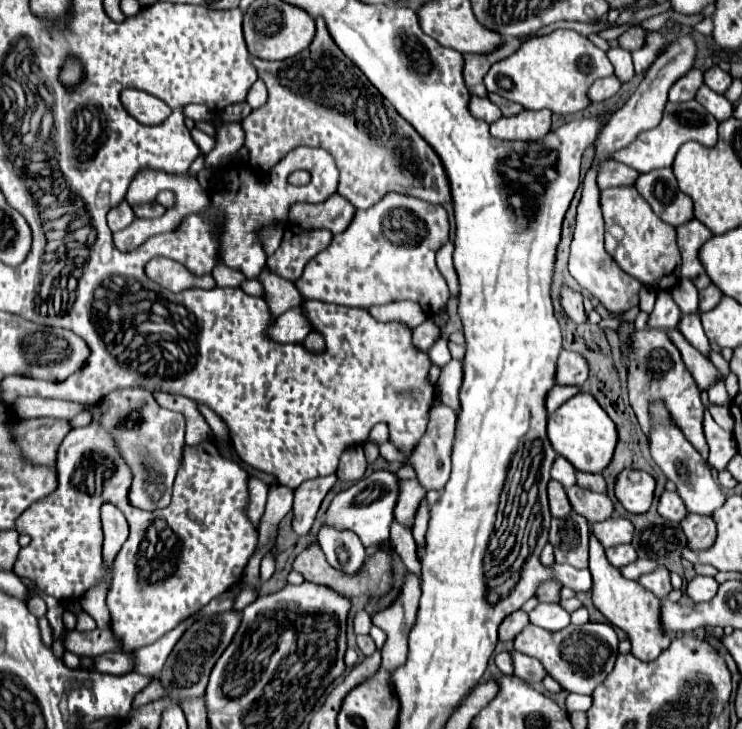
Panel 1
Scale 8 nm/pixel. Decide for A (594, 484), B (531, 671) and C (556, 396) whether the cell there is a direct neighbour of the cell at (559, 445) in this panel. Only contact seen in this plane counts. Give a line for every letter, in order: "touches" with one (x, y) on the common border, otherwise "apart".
A: touches (588, 472)
B: apart
C: touches (564, 402)

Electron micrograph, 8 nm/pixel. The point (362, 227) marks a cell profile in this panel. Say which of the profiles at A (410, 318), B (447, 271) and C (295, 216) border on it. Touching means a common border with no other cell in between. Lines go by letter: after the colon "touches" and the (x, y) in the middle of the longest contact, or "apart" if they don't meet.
A: touches (401, 300)
B: touches (440, 271)
C: touches (348, 224)

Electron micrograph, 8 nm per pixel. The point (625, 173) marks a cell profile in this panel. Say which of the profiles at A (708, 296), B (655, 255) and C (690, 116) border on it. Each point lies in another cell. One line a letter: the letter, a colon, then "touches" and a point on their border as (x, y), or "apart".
A: apart
B: touches (617, 186)
C: touches (625, 165)

